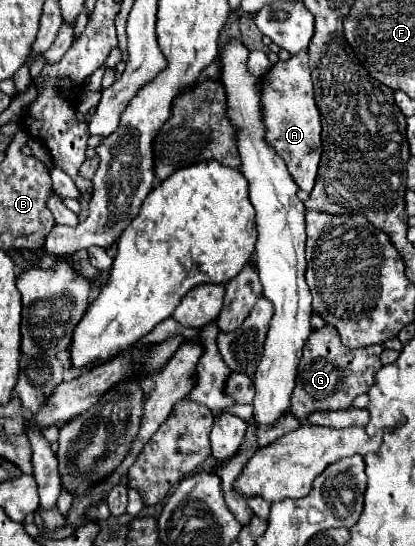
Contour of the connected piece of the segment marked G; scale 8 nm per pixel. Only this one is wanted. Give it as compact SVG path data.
M327 324L321 330L313 330L303 346L303 358L297 370L297 386L291 394L289 412L301 422L313 412L325 410L343 410L349 408L353 398L365 394L375 382L375 374L381 368L379 354L383 346L365 346L365 348L347 348L343 346L335 326Z

